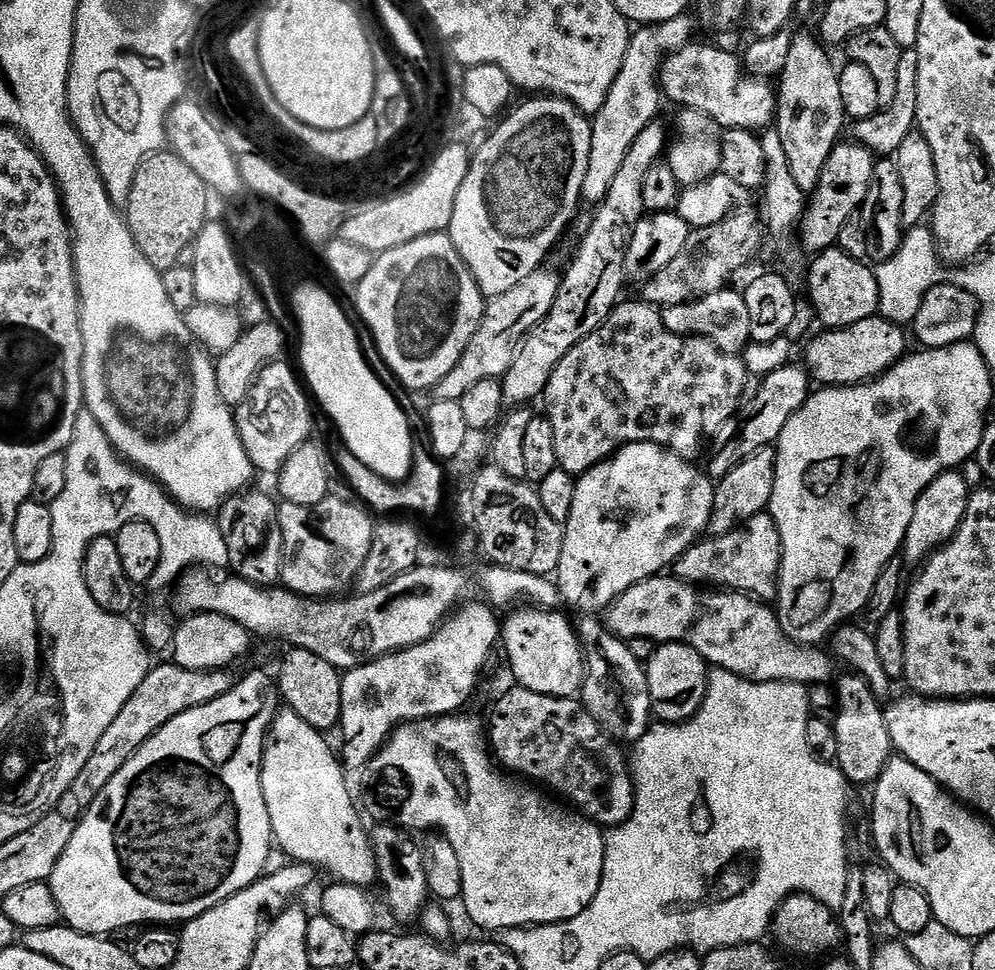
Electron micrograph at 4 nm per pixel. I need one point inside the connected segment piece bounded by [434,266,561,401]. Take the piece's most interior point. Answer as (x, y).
(508, 318)

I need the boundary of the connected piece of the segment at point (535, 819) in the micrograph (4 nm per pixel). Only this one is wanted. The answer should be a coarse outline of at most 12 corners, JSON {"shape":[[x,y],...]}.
{"shape":[[476,716],[402,724],[369,814],[445,836],[500,934],[578,918],[601,825],[505,775]]}

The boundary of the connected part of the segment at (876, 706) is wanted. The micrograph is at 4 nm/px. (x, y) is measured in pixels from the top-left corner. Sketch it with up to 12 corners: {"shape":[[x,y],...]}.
{"shape":[[859,674],[835,685],[838,765],[875,785],[893,759],[881,701]]}

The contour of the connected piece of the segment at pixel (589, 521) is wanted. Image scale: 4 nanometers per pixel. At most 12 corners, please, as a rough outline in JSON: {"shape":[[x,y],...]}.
{"shape":[[659,444],[577,479],[560,599],[603,613],[705,535],[716,484]]}

